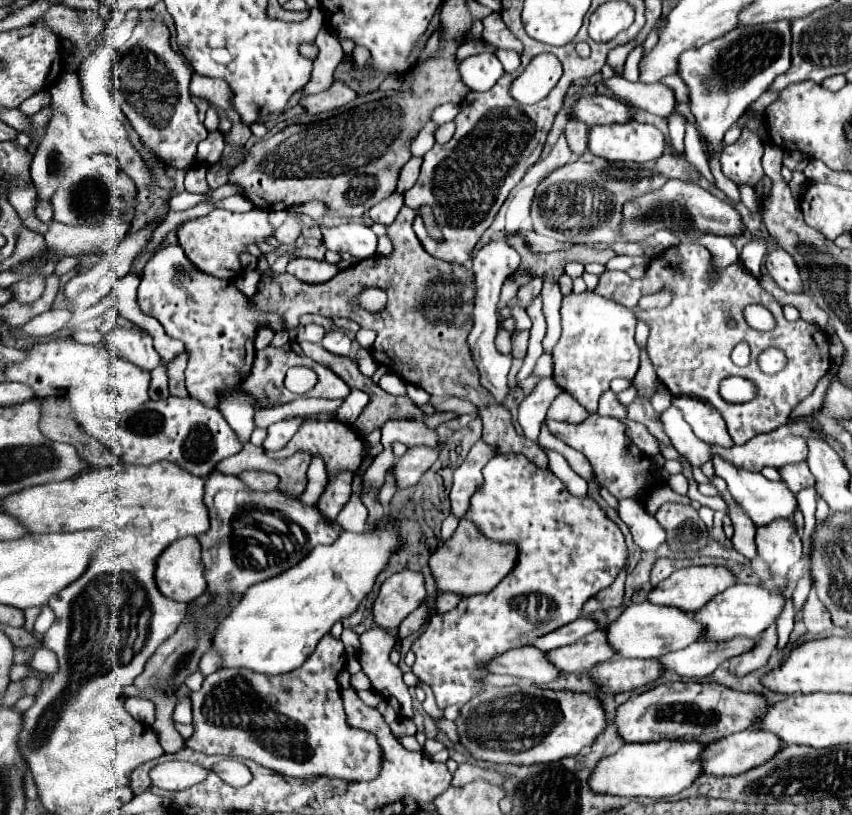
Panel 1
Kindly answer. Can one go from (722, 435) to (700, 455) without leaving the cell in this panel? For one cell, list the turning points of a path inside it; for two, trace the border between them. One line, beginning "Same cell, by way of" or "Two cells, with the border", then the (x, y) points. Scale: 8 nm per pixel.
Two cells, with the border (672, 404), (675, 404), (681, 410), (681, 413), (683, 414), (685, 421), (691, 426), (693, 433), (701, 441), (704, 441), (708, 446), (712, 448)

